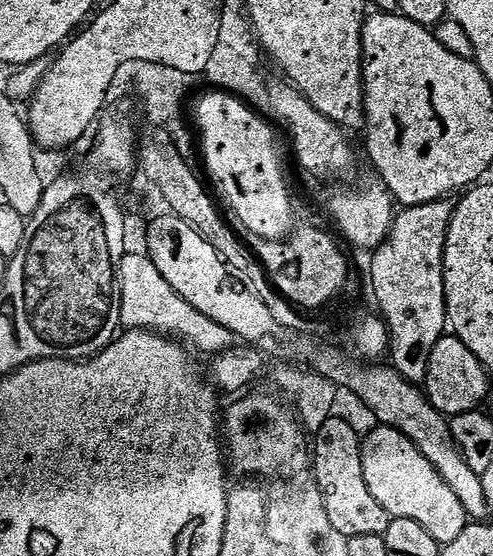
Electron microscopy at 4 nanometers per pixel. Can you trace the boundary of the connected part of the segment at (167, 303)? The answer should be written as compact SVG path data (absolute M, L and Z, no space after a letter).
M129 251L121 258L118 269L118 289L120 319L122 326L128 330L148 329L150 332L172 336L187 342L190 346L195 345L201 352L209 354L209 357L216 357L235 345L233 333L219 326L214 320L208 319L201 311L196 311L191 303L183 299L167 283L152 259L144 252Z

